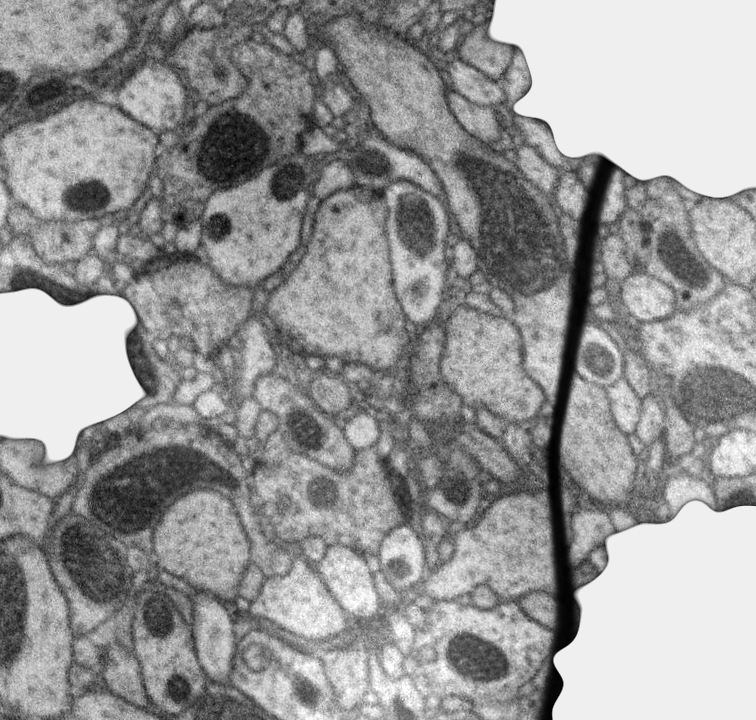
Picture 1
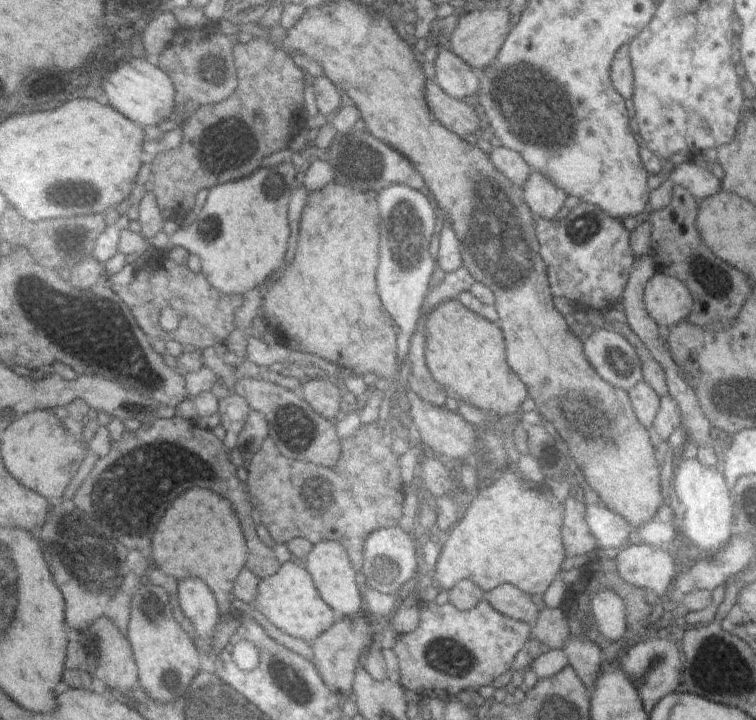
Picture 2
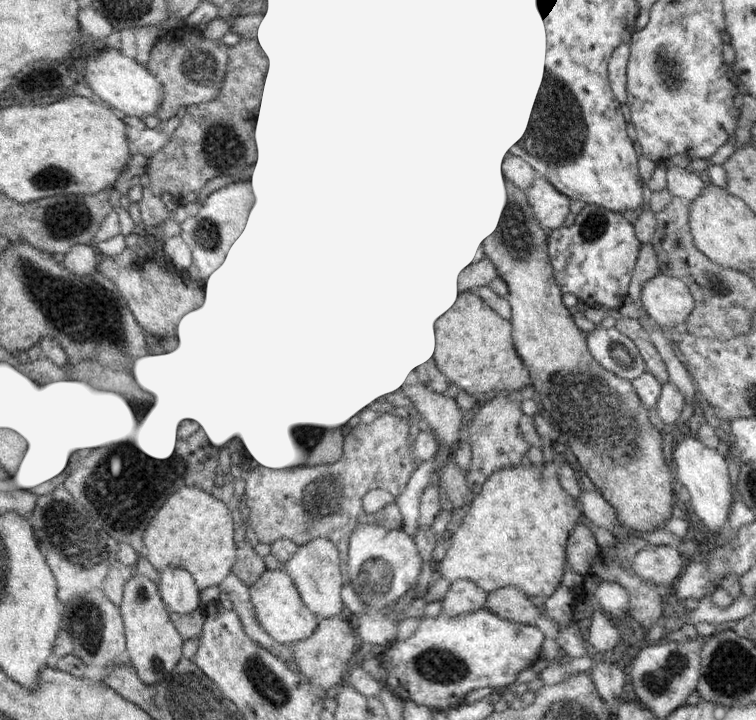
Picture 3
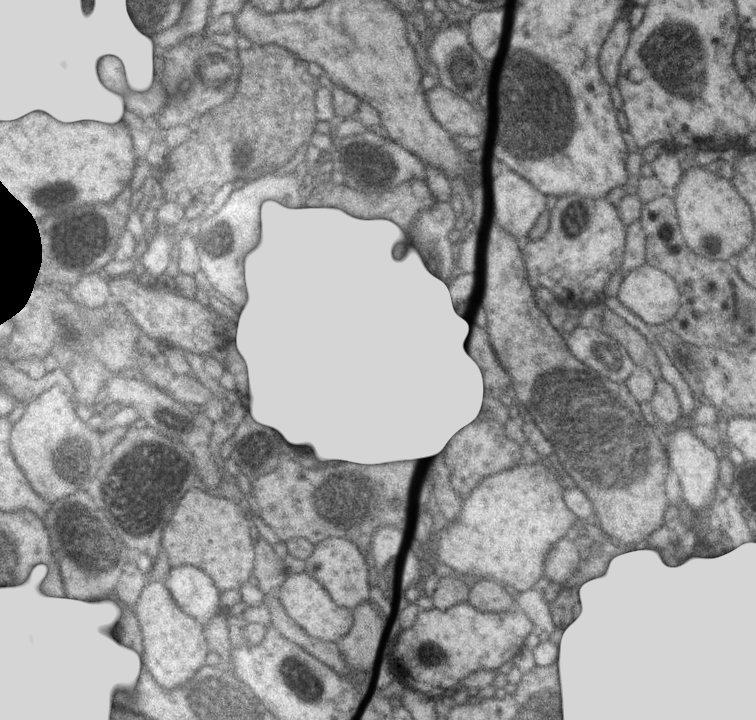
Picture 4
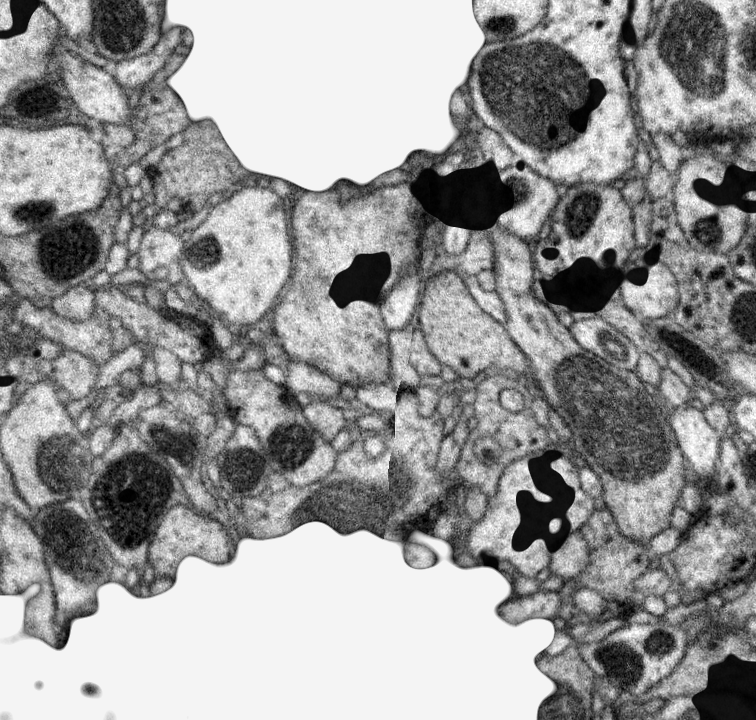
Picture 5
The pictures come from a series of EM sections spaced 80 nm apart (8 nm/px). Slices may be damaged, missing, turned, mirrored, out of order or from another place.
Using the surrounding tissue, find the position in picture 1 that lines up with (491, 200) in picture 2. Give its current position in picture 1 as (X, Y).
(513, 203)

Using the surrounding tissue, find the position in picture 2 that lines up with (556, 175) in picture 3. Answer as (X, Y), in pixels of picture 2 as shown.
(547, 170)

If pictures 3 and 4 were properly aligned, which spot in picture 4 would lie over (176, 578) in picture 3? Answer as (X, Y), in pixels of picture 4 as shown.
(195, 584)

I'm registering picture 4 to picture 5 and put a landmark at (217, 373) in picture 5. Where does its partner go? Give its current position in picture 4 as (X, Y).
(227, 361)

